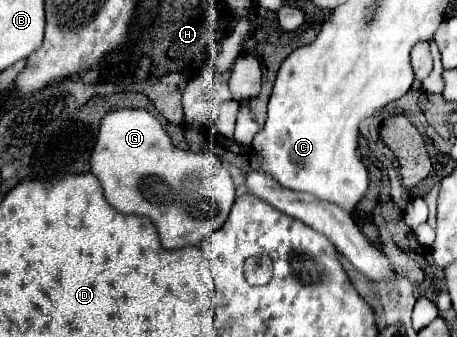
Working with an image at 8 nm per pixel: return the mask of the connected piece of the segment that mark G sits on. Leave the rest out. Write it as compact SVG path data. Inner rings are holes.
M123 109L105 115L99 127L97 145L91 155L91 173L95 173L105 189L107 201L121 213L137 213L147 215L155 223L159 231L159 239L165 249L181 249L187 245L199 245L207 239L215 229L219 229L235 203L235 183L229 171L221 165L219 157L205 151L183 151L177 149L161 123L145 109ZM185 179L195 183L193 191L183 191L181 185Z

